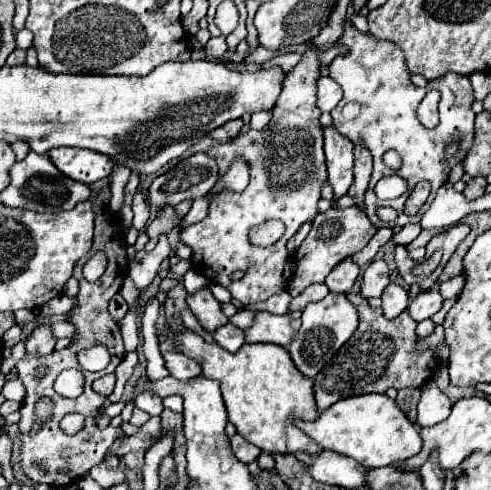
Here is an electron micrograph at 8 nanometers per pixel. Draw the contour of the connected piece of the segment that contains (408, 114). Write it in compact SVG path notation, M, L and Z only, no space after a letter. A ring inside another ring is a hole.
M346 19L346 29L342 35L342 41L338 41L338 45L348 45L350 53L336 57L334 63L330 65L330 77L344 91L342 101L332 111L334 129L338 133L346 135L352 143L368 145L368 149L374 157L372 179L370 179L368 191L364 193L364 211L376 227L408 225L408 223L412 223L412 219L408 215L404 215L404 203L410 193L404 193L402 197L398 197L394 201L380 201L374 195L374 187L386 175L398 175L398 177L406 179L410 191L414 189L414 185L418 181L428 179L432 183L432 193L430 193L424 209L432 203L432 199L440 187L440 179L442 179L442 185L448 181L450 169L456 163L464 161L466 151L470 149L470 143L474 139L474 111L472 111L474 93L472 93L470 79L466 75L446 73L444 77L430 81L430 89L438 89L441 94L440 122L434 129L424 129L416 117L416 107L424 99L428 89L420 89L410 83L404 55L398 45L394 45L390 41L378 41L372 35L362 35L348 19ZM452 143L458 143L458 151L452 157L446 157L446 147ZM388 149L396 149L398 155L402 157L402 167L398 171L392 171L382 163L382 155ZM378 207L392 207L398 211L398 217L392 223L384 223L376 215Z

